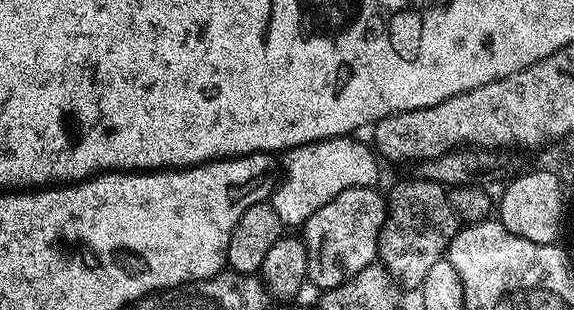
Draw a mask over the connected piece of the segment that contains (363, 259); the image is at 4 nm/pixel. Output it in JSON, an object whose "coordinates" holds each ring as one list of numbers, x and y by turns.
{"coordinates":[[354,187,350,191,342,191,342,195,334,195,334,199,326,203,326,207,318,207,318,211,314,211,314,215,310,215,310,219,304,221,302,240,308,256,308,281,316,284,317,290,338,287,346,279,358,275,362,267,373,264,377,260,378,235,382,231,382,223,388,214,385,194,379,193,378,190,379,188,376,187,370,189]]}

